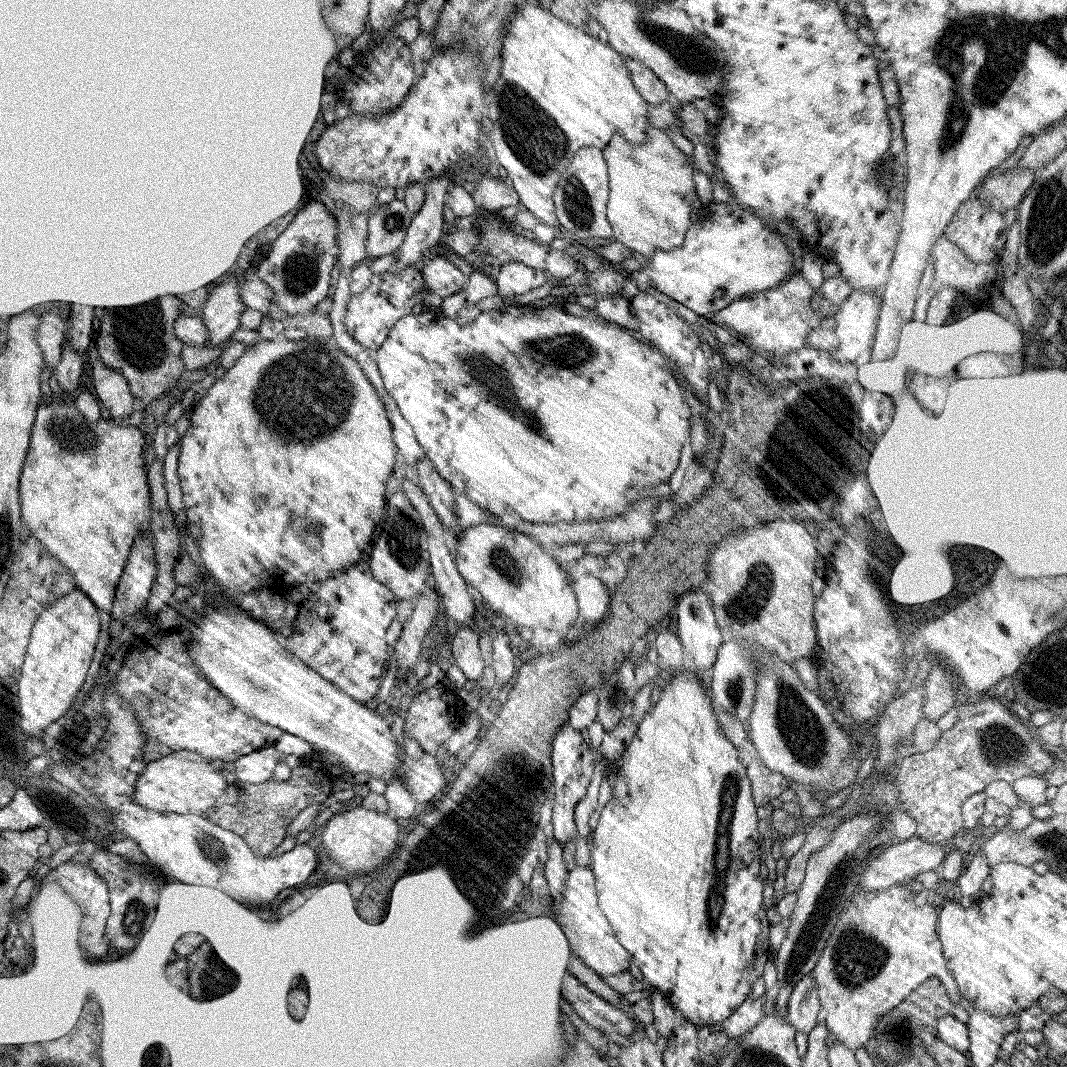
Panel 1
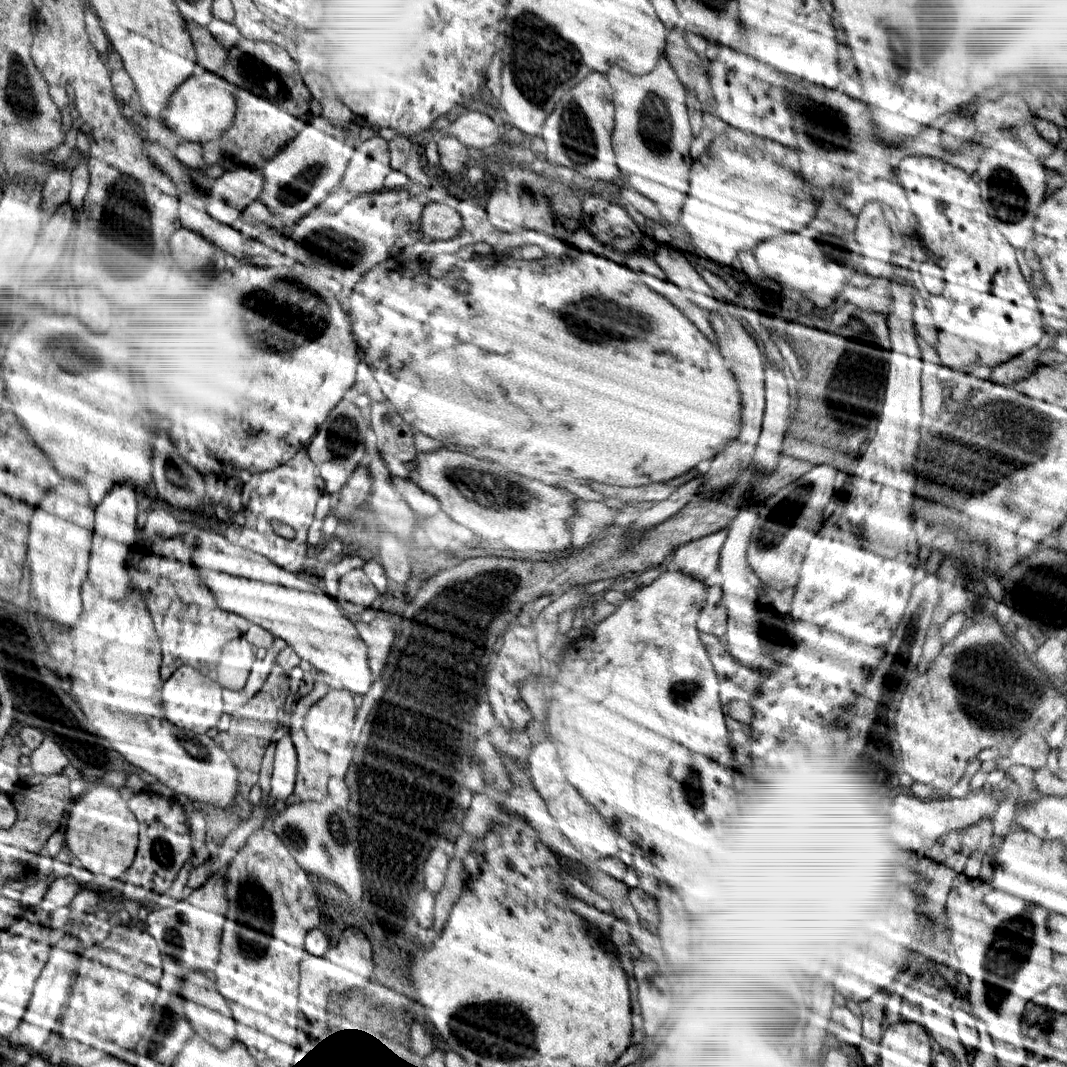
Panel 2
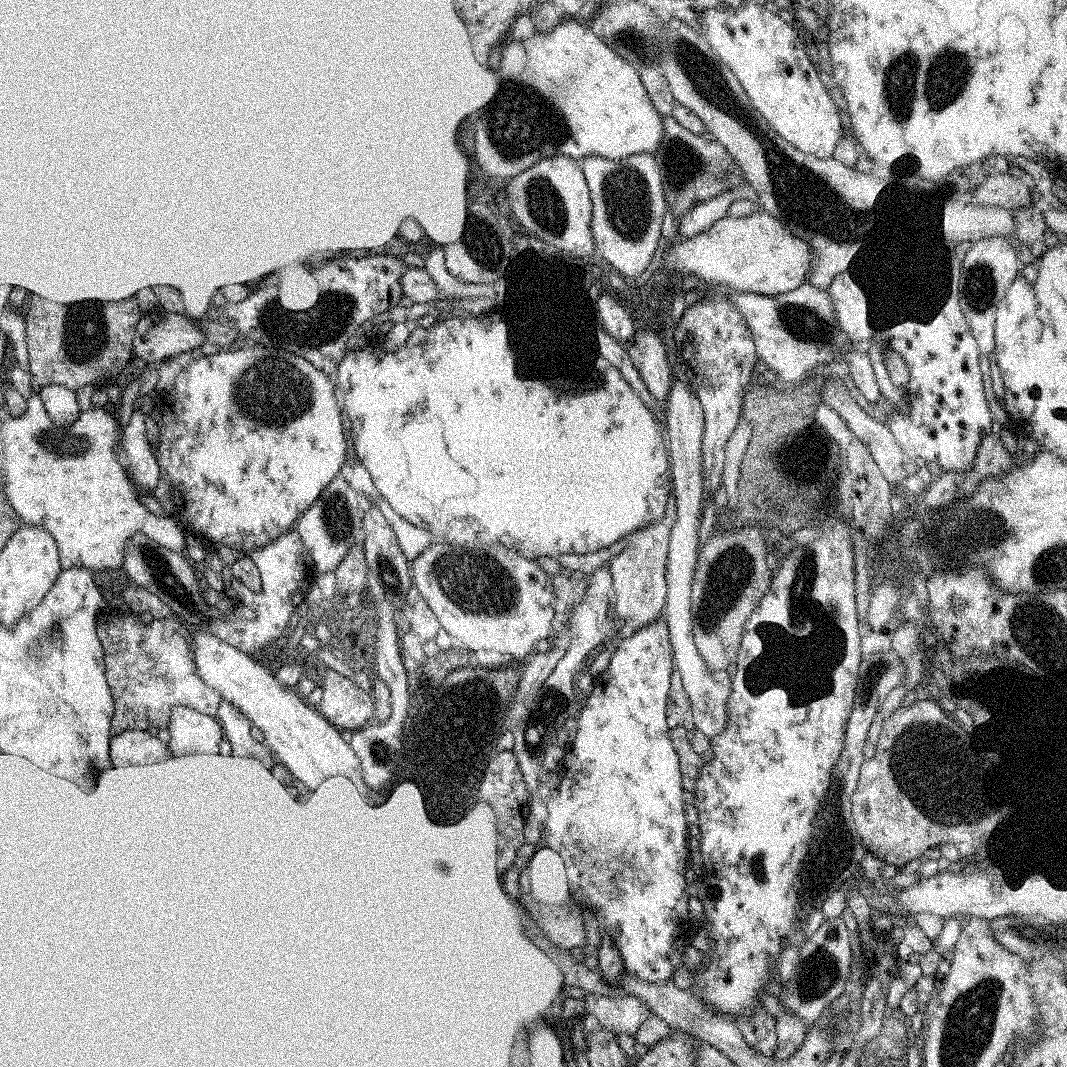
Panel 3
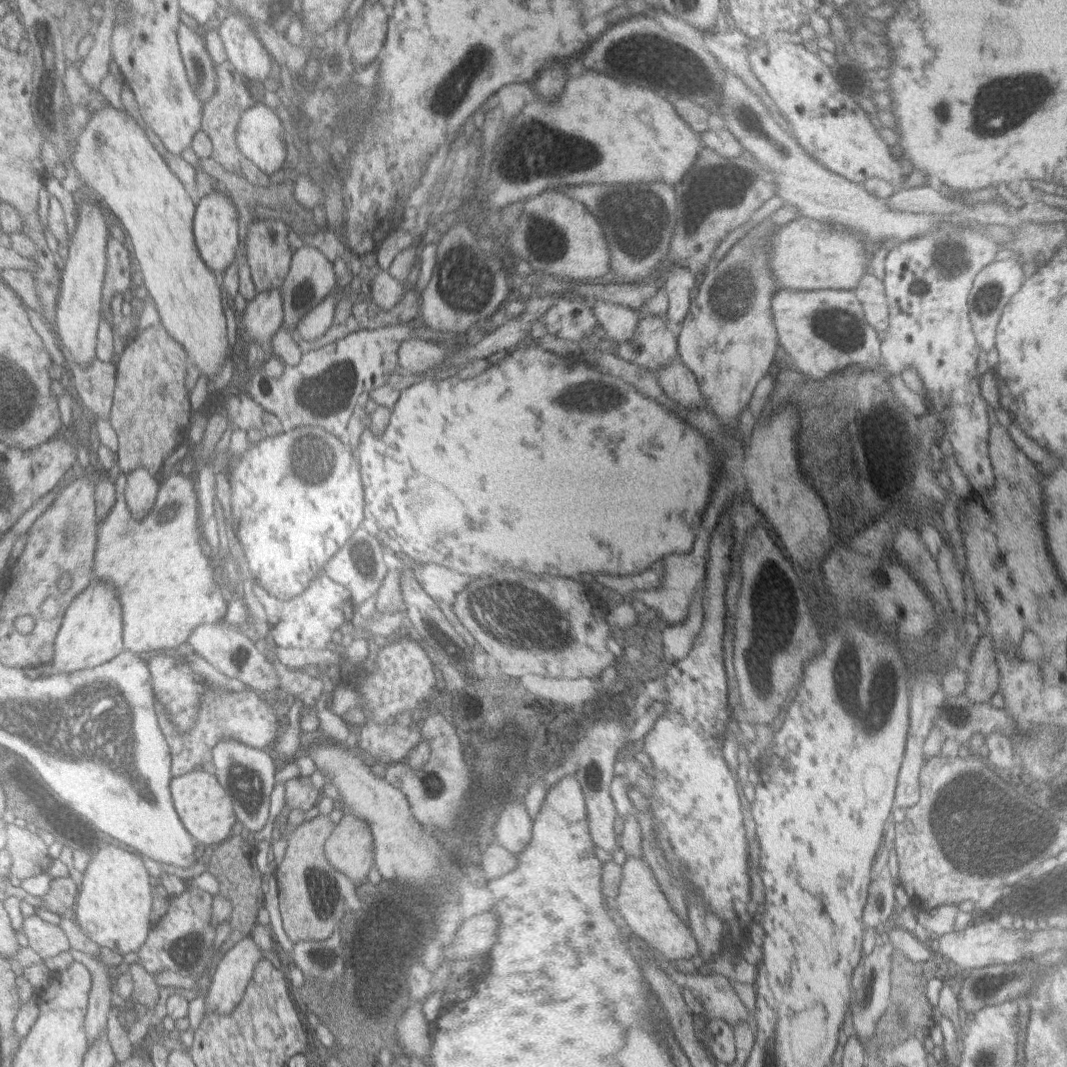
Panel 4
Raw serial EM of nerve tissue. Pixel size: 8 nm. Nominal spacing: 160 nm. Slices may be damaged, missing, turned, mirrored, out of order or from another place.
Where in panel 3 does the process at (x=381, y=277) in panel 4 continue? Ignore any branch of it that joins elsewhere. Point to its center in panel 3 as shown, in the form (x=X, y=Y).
(x=411, y=225)

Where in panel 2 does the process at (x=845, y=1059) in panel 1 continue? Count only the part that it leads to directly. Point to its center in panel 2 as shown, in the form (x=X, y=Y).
(x=844, y=1026)

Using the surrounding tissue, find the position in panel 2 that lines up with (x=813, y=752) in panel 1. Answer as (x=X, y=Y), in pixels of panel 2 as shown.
(x=794, y=672)

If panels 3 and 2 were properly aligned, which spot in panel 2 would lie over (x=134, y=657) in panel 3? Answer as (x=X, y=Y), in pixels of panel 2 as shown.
(x=178, y=594)

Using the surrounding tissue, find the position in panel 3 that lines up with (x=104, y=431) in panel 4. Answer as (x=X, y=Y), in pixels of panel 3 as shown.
(x=17, y=354)

